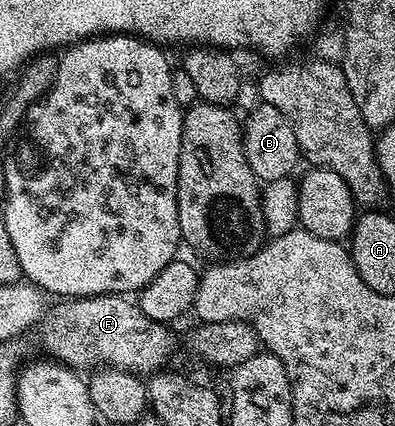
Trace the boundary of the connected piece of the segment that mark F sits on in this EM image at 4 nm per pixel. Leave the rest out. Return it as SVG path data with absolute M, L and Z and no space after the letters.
M100 294L96 298L68 300L40 319L40 346L45 355L77 372L112 367L137 376L163 371L172 354L172 334L163 322L150 320L131 297Z

